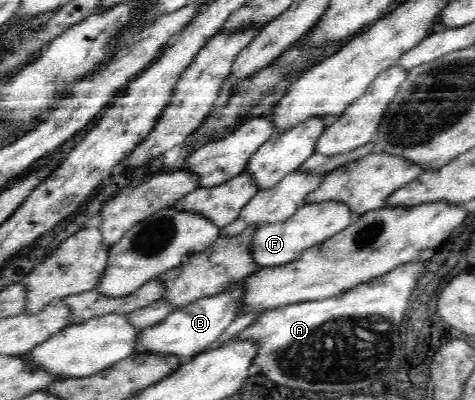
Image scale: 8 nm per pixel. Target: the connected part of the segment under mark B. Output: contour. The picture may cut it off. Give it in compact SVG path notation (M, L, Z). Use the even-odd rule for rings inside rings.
M242 283L236 284L223 293L192 301L185 307L175 309L159 323L143 328L139 331L136 348L139 347L140 351L144 353L178 356L183 360L201 354L236 318L237 304L241 295L239 286L242 286Z

